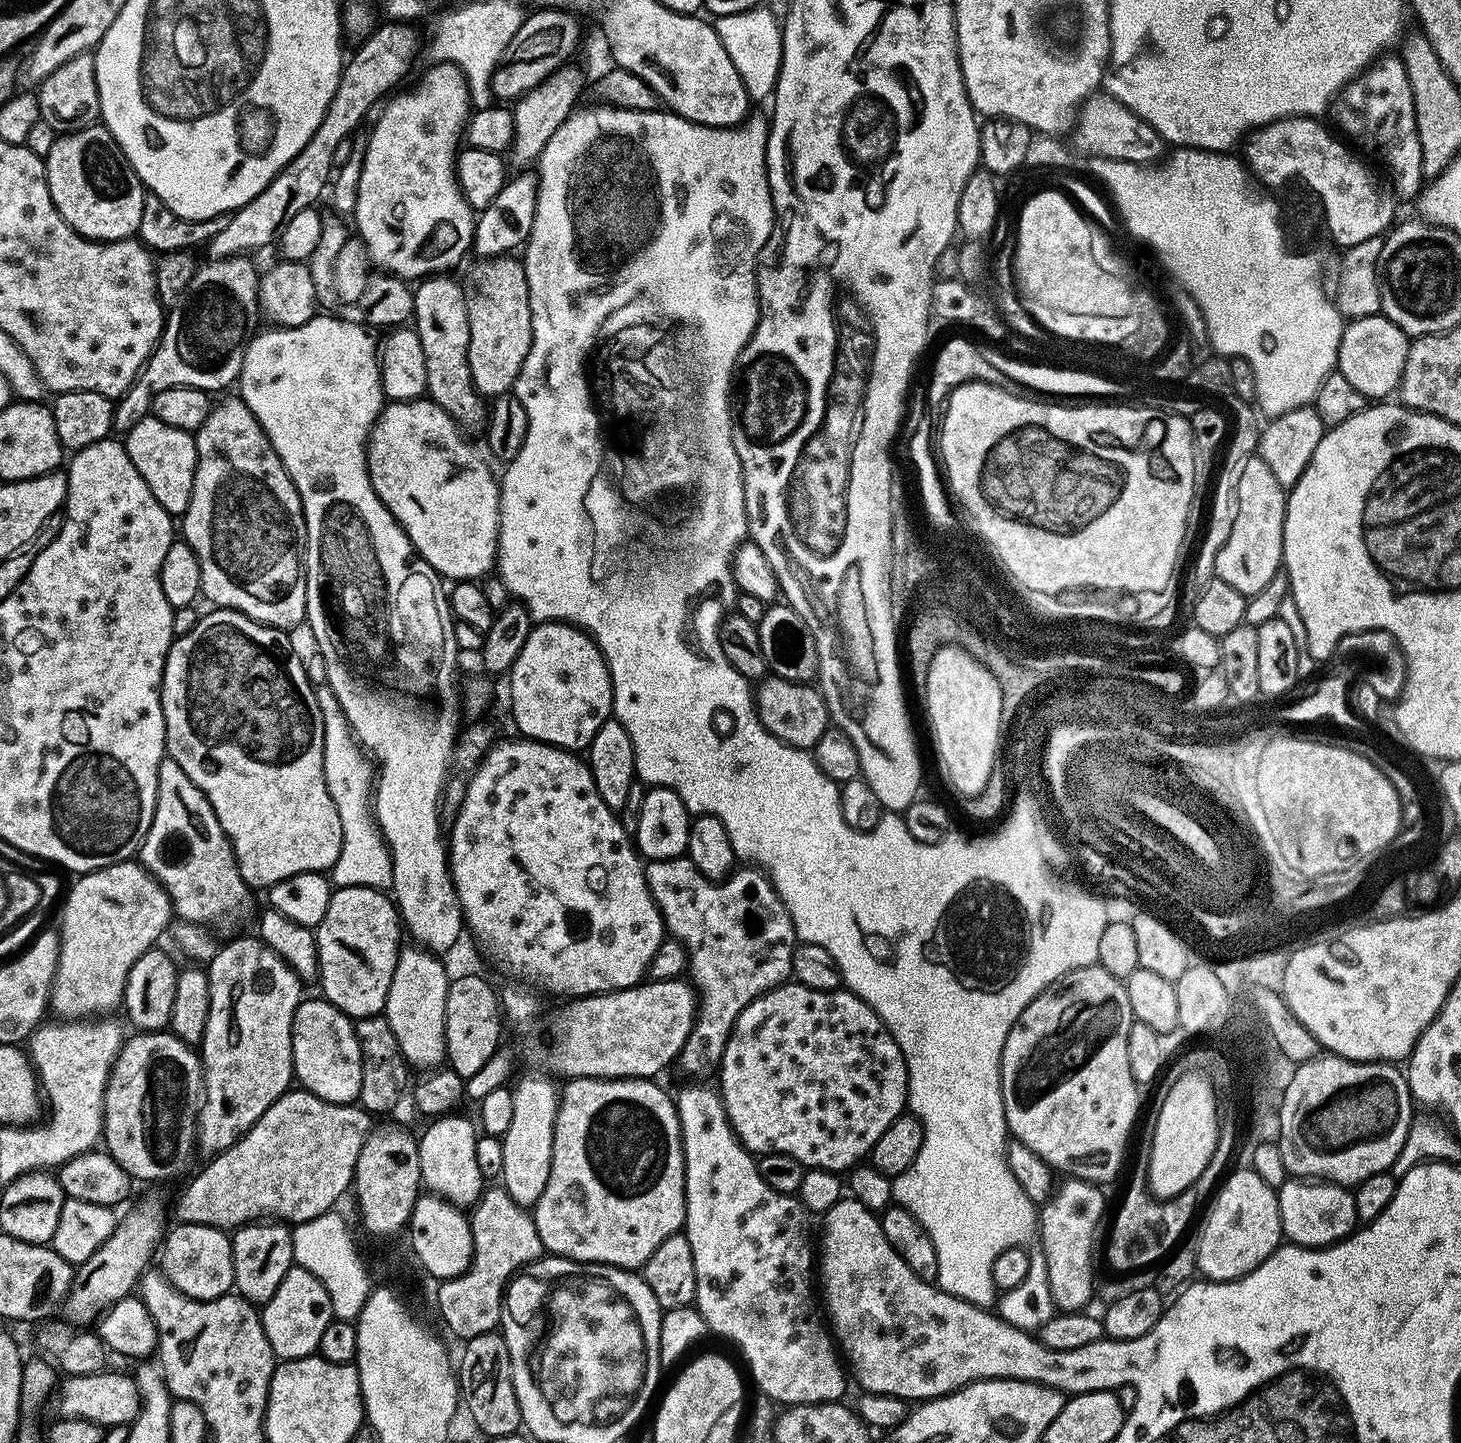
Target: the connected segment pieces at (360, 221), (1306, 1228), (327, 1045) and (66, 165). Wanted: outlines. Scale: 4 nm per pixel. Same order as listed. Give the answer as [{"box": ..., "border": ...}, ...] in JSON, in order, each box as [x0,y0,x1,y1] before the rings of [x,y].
[{"box":[350,62,476,282],"border":[[[436,62],[433,65],[433,68],[413,88],[406,89],[401,96],[393,95],[387,101],[389,104],[381,110],[380,117],[377,118],[376,125],[372,128],[372,133],[366,136],[365,164],[362,166],[361,178],[358,181],[357,204],[350,215],[352,220],[356,219],[356,228],[360,231],[357,232],[359,239],[363,240],[368,248],[369,261],[375,267],[376,264],[380,267],[377,269],[393,276],[399,276],[400,279],[409,282],[420,282],[425,278],[435,278],[441,274],[451,273],[453,271],[451,268],[458,267],[467,258],[468,252],[470,256],[474,248],[476,234],[474,209],[468,204],[464,191],[460,189],[460,182],[456,174],[458,149],[461,147],[461,145],[459,146],[460,140],[462,144],[462,137],[465,135],[466,125],[470,119],[470,111],[468,112],[468,102],[470,103],[468,79],[457,64]]]},{"box":[1277,1178,1358,1248],"border":[[[1289,1178],[1277,1189],[1277,1196],[1281,1233],[1289,1243],[1307,1248],[1328,1247],[1347,1239],[1358,1226],[1355,1193],[1345,1185]]]},{"box":[292,999,362,1104],"border":[[[301,999],[296,1007],[292,1023],[292,1067],[297,1081],[301,1080],[307,1091],[313,1092],[331,1104],[352,1104],[360,1095],[362,1086],[362,1058],[353,1021],[342,1010],[338,1010],[329,1000]]]},{"box":[43,123,146,242],"border":[[[103,123],[89,124],[76,132],[66,132],[57,135],[50,146],[50,154],[43,157],[44,176],[48,180],[50,198],[58,210],[58,214],[69,224],[79,236],[86,240],[107,242],[110,240],[127,240],[135,237],[142,222],[142,202],[146,189],[138,174],[124,157],[124,151],[110,134]]]}]

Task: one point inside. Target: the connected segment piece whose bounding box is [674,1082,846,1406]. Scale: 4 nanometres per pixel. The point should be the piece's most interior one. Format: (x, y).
(753, 1262)

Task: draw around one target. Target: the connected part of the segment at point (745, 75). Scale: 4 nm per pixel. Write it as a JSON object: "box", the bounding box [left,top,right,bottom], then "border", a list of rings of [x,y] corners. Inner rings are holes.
{"box":[714,6,782,97],"border":[[[767,6],[752,8],[749,12],[734,16],[722,16],[714,27],[730,62],[738,70],[749,97],[771,97],[776,91],[776,79],[780,76],[780,55],[782,54],[781,21]]]}

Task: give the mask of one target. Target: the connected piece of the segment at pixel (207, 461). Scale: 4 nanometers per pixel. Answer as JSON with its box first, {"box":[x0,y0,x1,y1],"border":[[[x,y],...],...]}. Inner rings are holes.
{"box":[182,398,306,630],"border":[[[239,398],[224,400],[213,407],[212,412],[202,422],[202,426],[194,434],[196,438],[196,473],[194,474],[194,486],[190,494],[190,506],[184,511],[182,523],[184,523],[183,540],[194,550],[200,567],[200,590],[203,599],[209,600],[209,605],[218,608],[233,608],[236,612],[246,614],[250,619],[257,620],[259,624],[265,624],[271,628],[291,630],[305,623],[304,607],[306,606],[306,590],[304,589],[304,577],[302,575],[302,537],[304,534],[304,507],[300,501],[298,490],[286,470],[286,466],[278,454],[272,448],[271,441],[265,434],[258,418],[244,405]]]}

